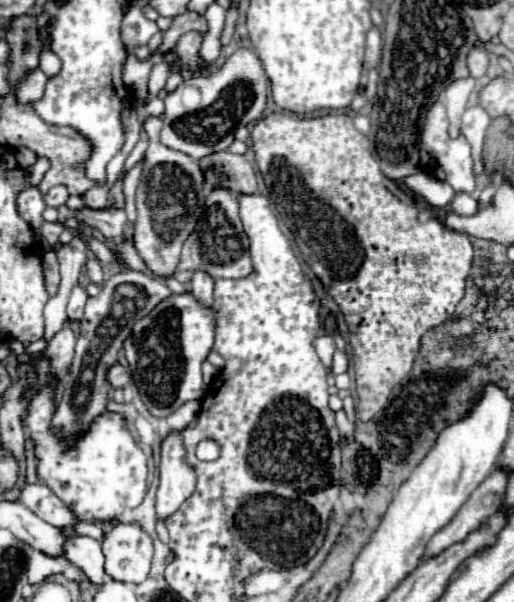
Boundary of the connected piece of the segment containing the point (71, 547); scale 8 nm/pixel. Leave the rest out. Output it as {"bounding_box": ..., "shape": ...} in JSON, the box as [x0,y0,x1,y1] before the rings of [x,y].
{"bounding_box":[64,536,106,586],"shape":[[[76,536],[68,538],[64,548],[66,548],[66,558],[72,564],[76,564],[92,584],[96,586],[104,584],[106,572],[104,572],[104,554],[100,540],[88,536]]]}

